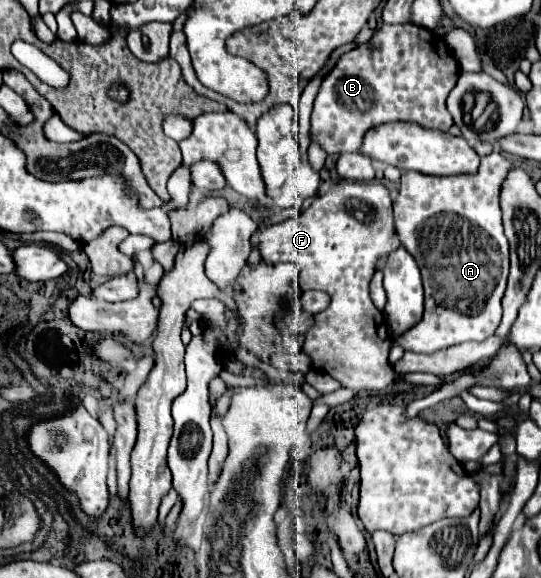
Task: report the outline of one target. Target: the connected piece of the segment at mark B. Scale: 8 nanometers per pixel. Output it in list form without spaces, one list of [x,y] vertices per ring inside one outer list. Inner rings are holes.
[[[383,25],[375,35],[341,55],[335,69],[323,79],[319,95],[311,113],[311,139],[315,139],[327,153],[359,151],[365,131],[391,121],[413,121],[425,129],[447,131],[453,119],[445,107],[449,91],[459,79],[457,61],[441,35],[419,25]]]

